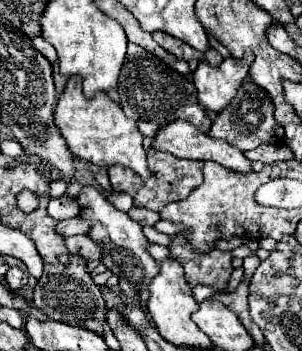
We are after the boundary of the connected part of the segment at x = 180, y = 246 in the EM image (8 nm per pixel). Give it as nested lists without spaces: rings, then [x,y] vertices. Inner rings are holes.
[[[172,235],[170,238],[172,257],[184,267],[185,279],[190,287],[208,285],[218,291],[226,289],[228,279],[234,271],[232,255],[228,251],[222,253],[214,247],[208,253],[200,253],[184,239],[184,235]]]

